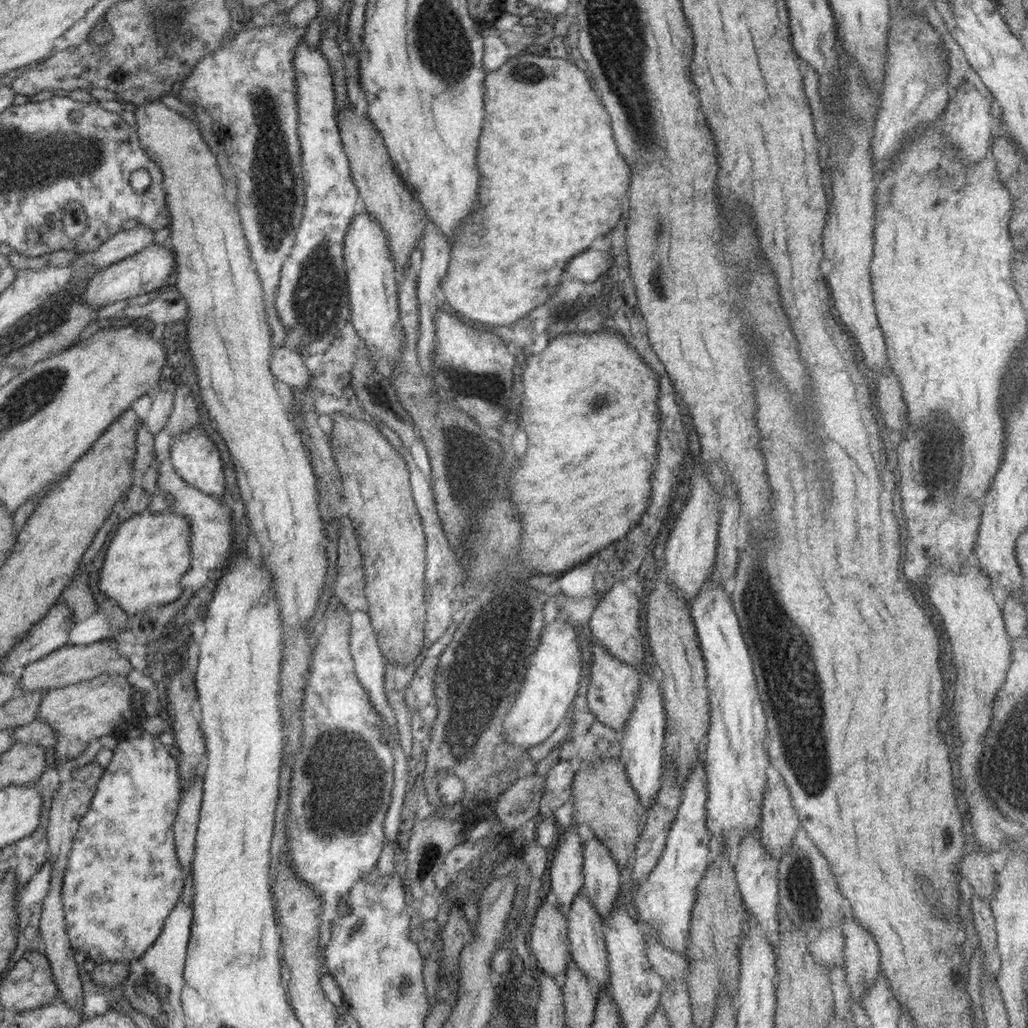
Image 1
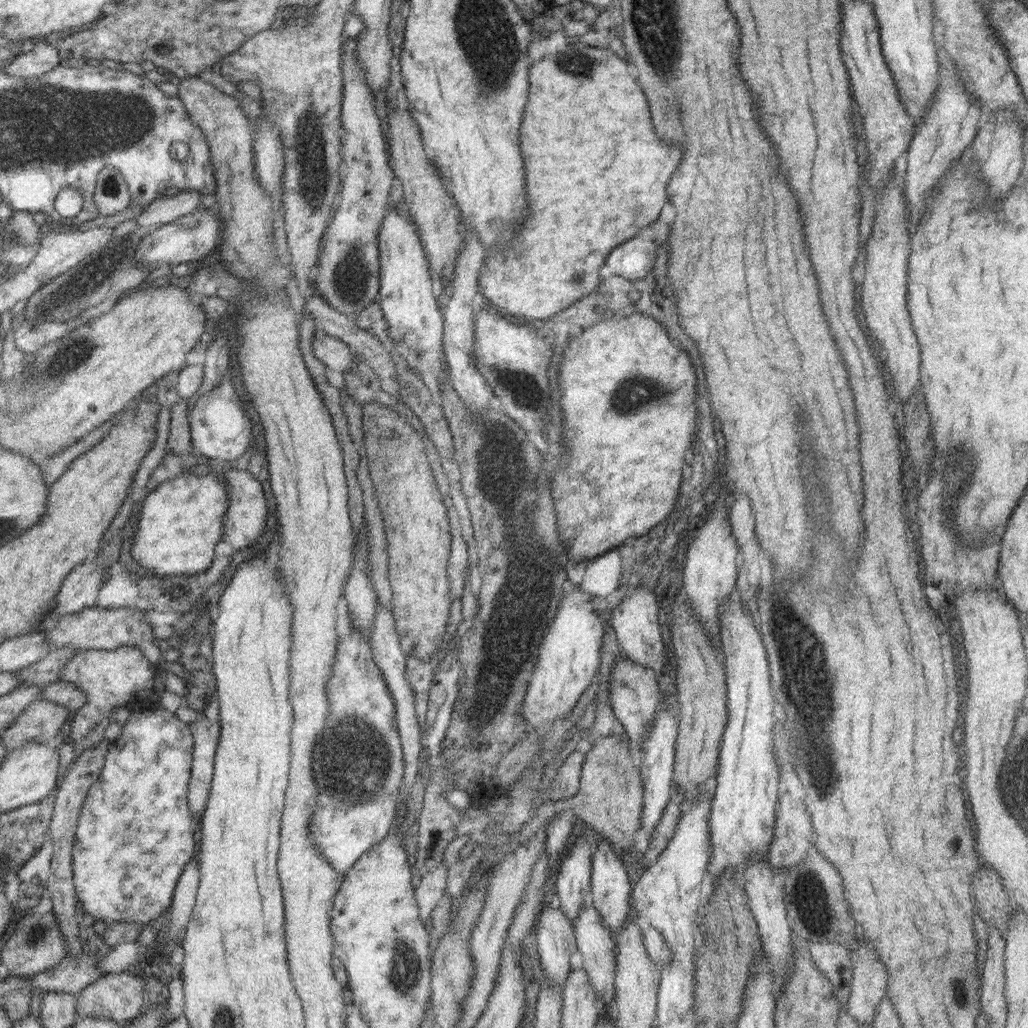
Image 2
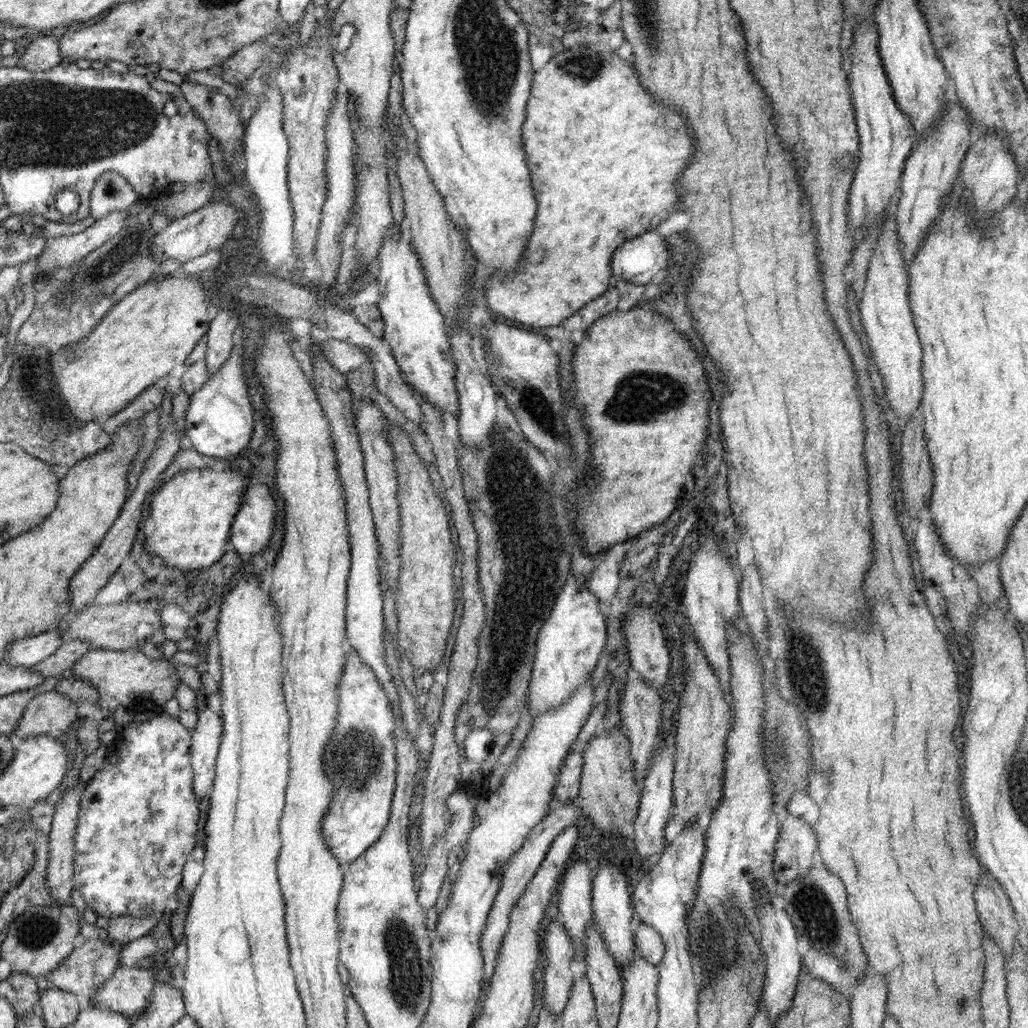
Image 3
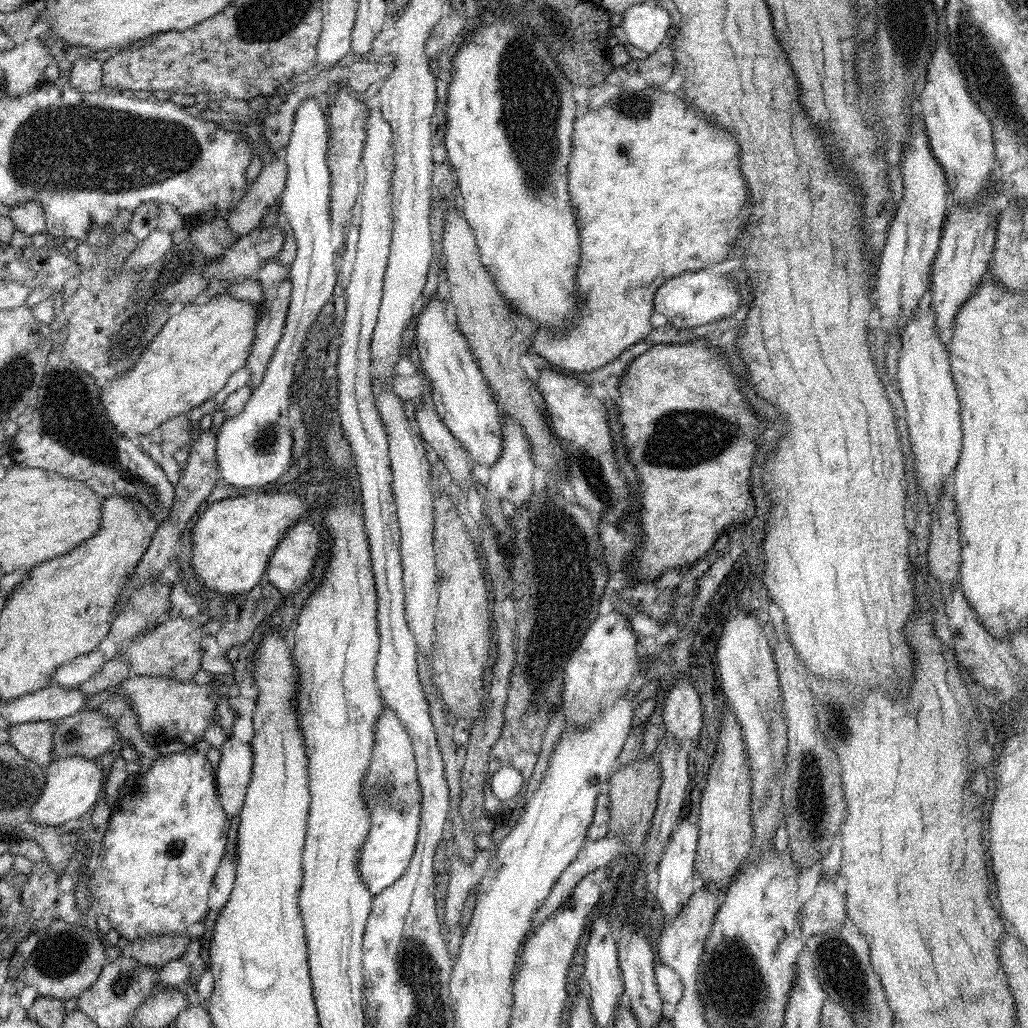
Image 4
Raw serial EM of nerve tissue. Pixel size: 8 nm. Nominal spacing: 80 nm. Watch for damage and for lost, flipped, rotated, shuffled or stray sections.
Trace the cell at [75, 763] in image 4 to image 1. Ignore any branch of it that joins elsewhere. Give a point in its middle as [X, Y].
[9, 815]

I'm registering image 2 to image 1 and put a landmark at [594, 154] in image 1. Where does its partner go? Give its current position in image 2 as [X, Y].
[634, 146]

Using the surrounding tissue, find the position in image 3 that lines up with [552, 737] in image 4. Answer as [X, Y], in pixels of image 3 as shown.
[525, 699]

